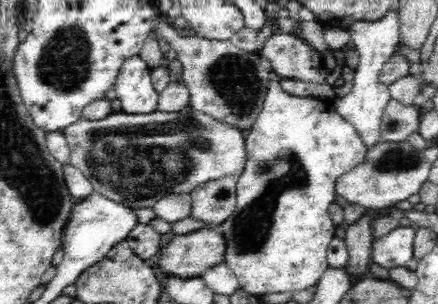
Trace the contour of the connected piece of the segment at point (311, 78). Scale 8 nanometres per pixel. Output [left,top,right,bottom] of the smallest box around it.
[257,32,327,84]

